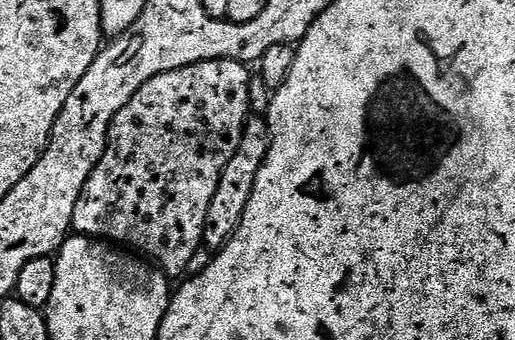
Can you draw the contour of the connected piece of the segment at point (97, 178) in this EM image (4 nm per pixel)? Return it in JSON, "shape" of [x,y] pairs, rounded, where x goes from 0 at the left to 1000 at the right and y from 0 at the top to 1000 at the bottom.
{"shape":[[[402,176],[400,182],[384,182],[377,194],[330,206],[322,218],[307,218],[307,229],[291,229],[291,241],[283,241],[268,265],[268,276],[260,276],[260,288],[252,288],[252,300],[245,300],[245,312],[237,312],[237,324],[229,324],[229,335],[219,347],[217,368],[210,376],[210,426],[202,444],[202,462],[175,512],[175,524],[155,574],[151,606],[144,606],[140,682],[157,694],[181,697],[196,712],[223,712],[227,721],[250,718],[252,726],[266,729],[266,735],[256,732],[266,744],[282,741],[282,747],[272,747],[285,756],[289,768],[301,771],[320,812],[328,818],[355,815],[369,759],[394,721],[400,629],[408,618],[408,591],[416,582],[416,559],[423,559],[423,524],[431,524],[431,500],[439,500],[439,476],[447,476],[447,465],[454,465],[454,453],[470,418],[474,365],[485,338],[482,303],[489,294],[489,247],[482,238],[482,212],[485,212],[483,191],[464,188],[458,176]]]}

